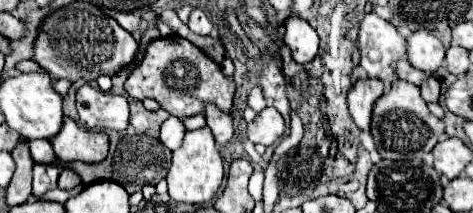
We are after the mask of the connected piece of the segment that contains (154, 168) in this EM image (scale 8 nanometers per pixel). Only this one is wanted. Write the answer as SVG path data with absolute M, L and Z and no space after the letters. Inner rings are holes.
M138 63L134 65L128 65L124 69L120 69L120 73L116 73L112 77L114 81L114 87L112 87L112 93L118 93L118 95L124 95L128 101L130 101L130 125L126 131L120 131L116 133L116 139L110 141L110 153L108 157L102 161L102 163L74 163L74 165L68 165L68 163L56 163L56 165L66 165L70 169L74 169L82 179L84 179L84 185L90 185L94 181L116 181L120 183L128 193L136 193L136 191L142 191L144 185L156 185L158 181L162 181L166 177L166 169L168 169L168 163L170 163L170 157L172 153L160 143L158 139L158 129L162 125L162 121L168 117L166 111L146 111L142 101L130 97L124 89L124 81L130 77L132 69L136 67ZM114 153L116 153L116 165L114 165Z

